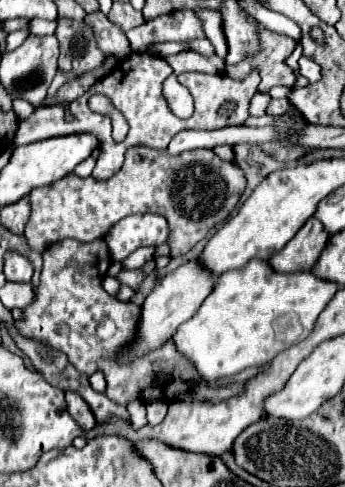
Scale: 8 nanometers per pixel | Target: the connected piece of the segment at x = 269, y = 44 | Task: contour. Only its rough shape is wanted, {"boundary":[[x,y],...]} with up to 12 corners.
{"boundary":[[264,26],[260,48],[242,62],[228,66],[230,78],[260,70],[260,92],[296,84],[286,58],[294,40]]}

